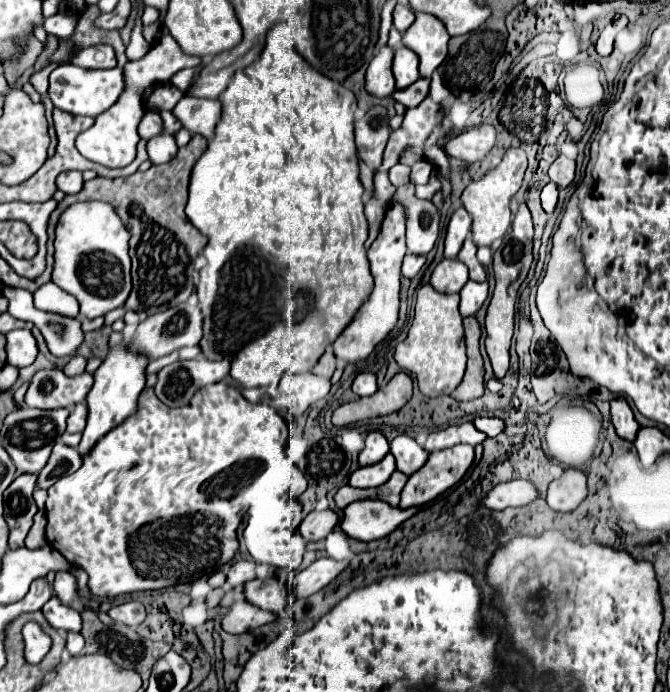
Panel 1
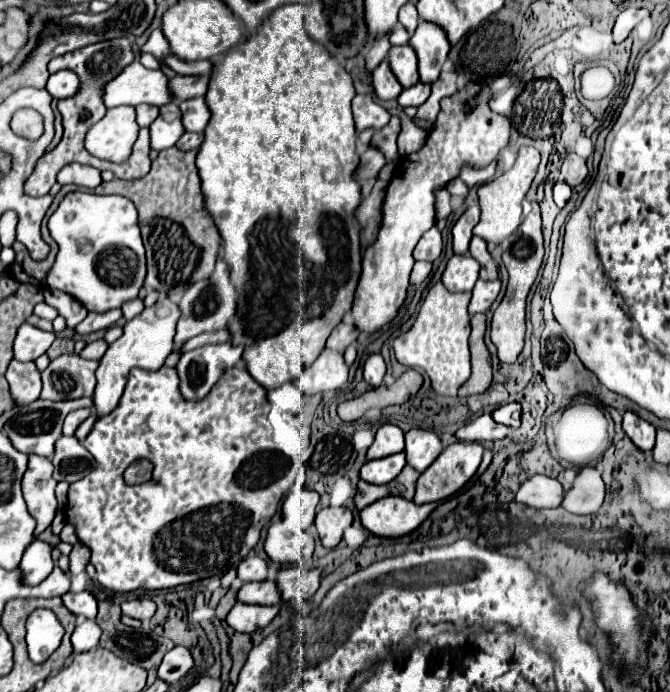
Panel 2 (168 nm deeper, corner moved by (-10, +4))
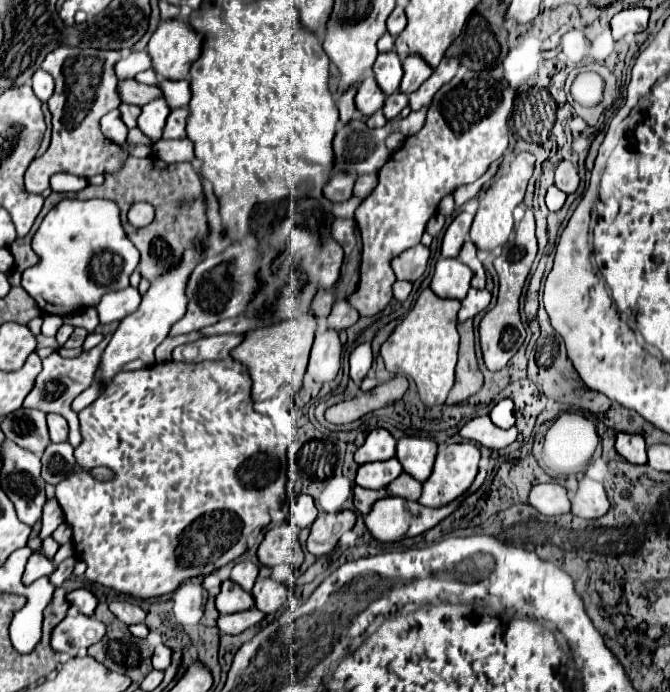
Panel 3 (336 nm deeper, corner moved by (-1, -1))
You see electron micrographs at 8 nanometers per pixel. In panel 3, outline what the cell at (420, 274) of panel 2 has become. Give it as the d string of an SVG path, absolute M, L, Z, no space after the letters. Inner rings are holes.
M397 281L397 283L393 285L393 295L395 295L395 299L397 299L397 301L405 301L405 299L409 297L409 293L411 293L411 287L413 287L411 281Z

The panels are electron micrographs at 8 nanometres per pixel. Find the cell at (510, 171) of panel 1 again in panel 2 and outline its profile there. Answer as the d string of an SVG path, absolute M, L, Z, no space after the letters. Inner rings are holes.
M524 146L518 152L516 164L508 172L504 172L496 180L492 180L492 182L488 182L488 184L478 188L482 216L480 216L480 222L474 228L474 234L484 238L486 242L500 244L502 240L506 240L510 234L516 232L516 228L522 222L522 200L524 200L526 192L530 190L530 184L532 184L532 180L536 176L538 164L540 164L540 152L536 148Z

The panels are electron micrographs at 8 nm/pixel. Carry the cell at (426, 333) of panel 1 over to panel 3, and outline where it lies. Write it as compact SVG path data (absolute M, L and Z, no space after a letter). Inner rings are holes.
M429 287L421 291L413 309L407 317L395 327L389 339L381 345L381 357L387 371L395 375L409 375L415 379L419 397L425 405L443 405L447 393L455 383L455 365L457 365L457 311L461 301L457 299L439 299Z

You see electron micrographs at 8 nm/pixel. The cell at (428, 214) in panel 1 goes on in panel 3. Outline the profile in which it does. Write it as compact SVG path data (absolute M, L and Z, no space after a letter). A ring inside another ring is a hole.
M419 243L419 245L403 251L399 257L395 257L395 261L391 265L393 265L397 279L417 281L425 273L427 261L429 261L429 247Z

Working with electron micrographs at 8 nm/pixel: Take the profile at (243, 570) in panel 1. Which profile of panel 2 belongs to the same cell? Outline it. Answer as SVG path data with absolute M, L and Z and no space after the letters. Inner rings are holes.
M248 556L238 566L238 578L242 582L262 582L266 580L266 562L260 556Z

